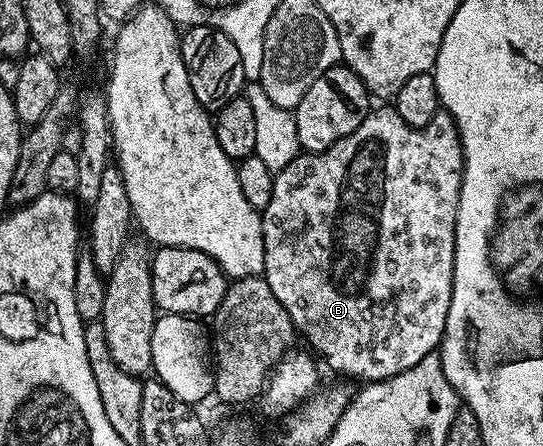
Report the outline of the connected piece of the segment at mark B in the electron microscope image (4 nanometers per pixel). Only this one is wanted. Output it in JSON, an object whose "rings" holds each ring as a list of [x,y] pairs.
{"rings":[[[393,107],[378,109],[367,114],[357,131],[349,131],[345,139],[337,139],[333,147],[320,153],[300,152],[293,163],[289,163],[289,167],[275,174],[273,199],[269,199],[269,207],[261,211],[265,239],[262,276],[269,283],[273,295],[277,295],[277,303],[281,303],[285,311],[289,311],[289,319],[293,319],[298,336],[302,340],[304,337],[312,345],[310,348],[318,354],[321,361],[323,356],[324,366],[327,364],[335,373],[356,377],[359,383],[384,381],[393,375],[401,375],[401,371],[409,371],[409,367],[421,363],[425,355],[438,350],[439,342],[443,340],[445,319],[449,315],[449,299],[453,295],[455,220],[463,182],[463,145],[459,141],[455,121],[447,112],[435,113],[433,119],[425,123],[425,127],[415,129],[412,125],[407,125]]]}

